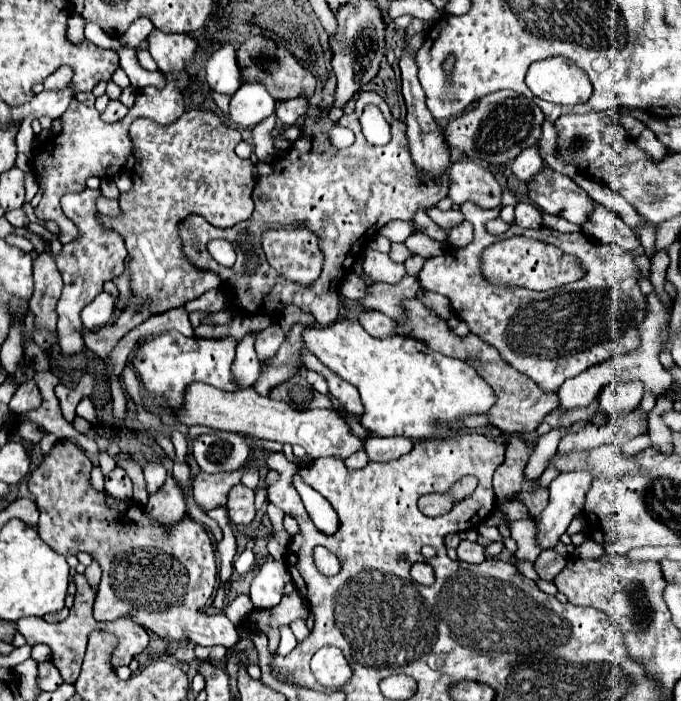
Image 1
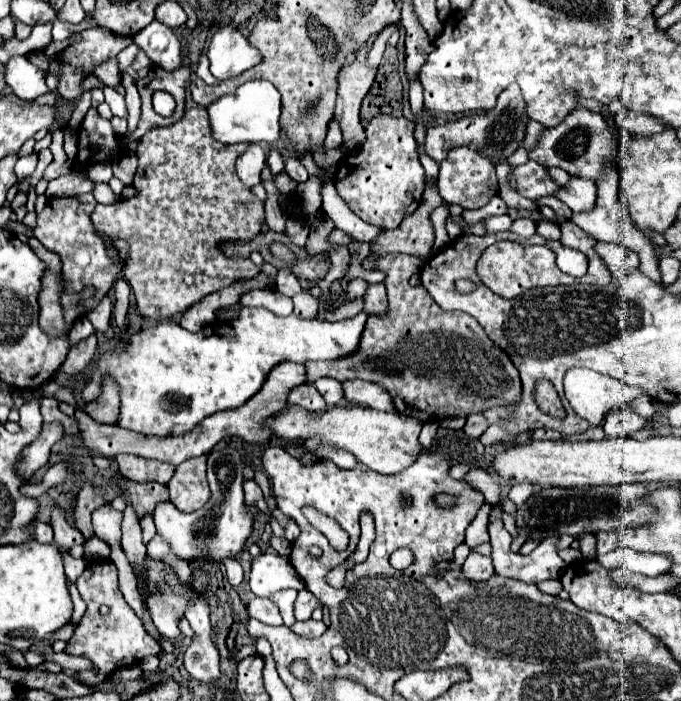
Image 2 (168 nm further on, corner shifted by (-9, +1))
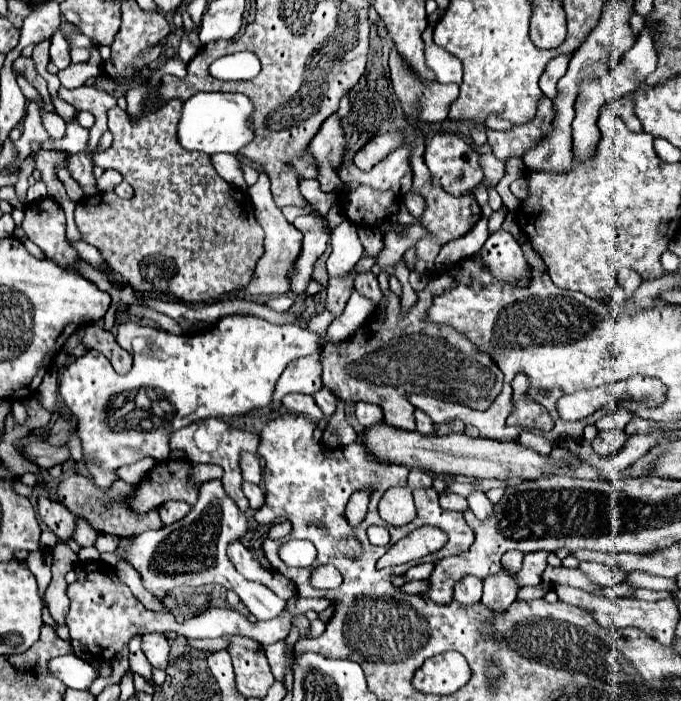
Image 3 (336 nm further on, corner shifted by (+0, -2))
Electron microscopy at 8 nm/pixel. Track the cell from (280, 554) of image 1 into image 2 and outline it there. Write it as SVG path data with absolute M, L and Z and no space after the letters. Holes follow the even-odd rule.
M205 456L189 458L187 462L179 464L173 478L169 480L167 488L171 494L171 502L181 512L195 512L197 508L209 502L209 482L205 474Z

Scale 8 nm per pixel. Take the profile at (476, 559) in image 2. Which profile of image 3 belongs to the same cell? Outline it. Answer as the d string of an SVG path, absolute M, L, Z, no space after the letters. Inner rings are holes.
M464 577L456 589L454 589L454 599L464 603L464 605L474 605L482 599L482 581L476 577Z

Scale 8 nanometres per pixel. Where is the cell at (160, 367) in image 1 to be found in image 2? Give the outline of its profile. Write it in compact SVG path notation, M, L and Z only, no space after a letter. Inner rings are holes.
M241 308L239 318L231 322L213 322L197 334L181 328L175 322L163 322L133 334L129 338L125 352L107 352L97 362L91 376L87 378L81 394L87 402L97 400L101 376L109 372L121 386L121 414L117 418L117 424L121 428L129 428L141 434L155 434L155 436L185 434L193 430L193 426L199 424L205 416L221 412L221 410L229 410L229 408L239 408L241 404L245 404L247 398L259 392L269 370L283 360L333 362L337 358L345 358L347 354L355 354L361 334L365 330L365 322L367 322L365 312L349 320L327 322L327 320L301 320L295 314L287 318L279 318L267 308Z

